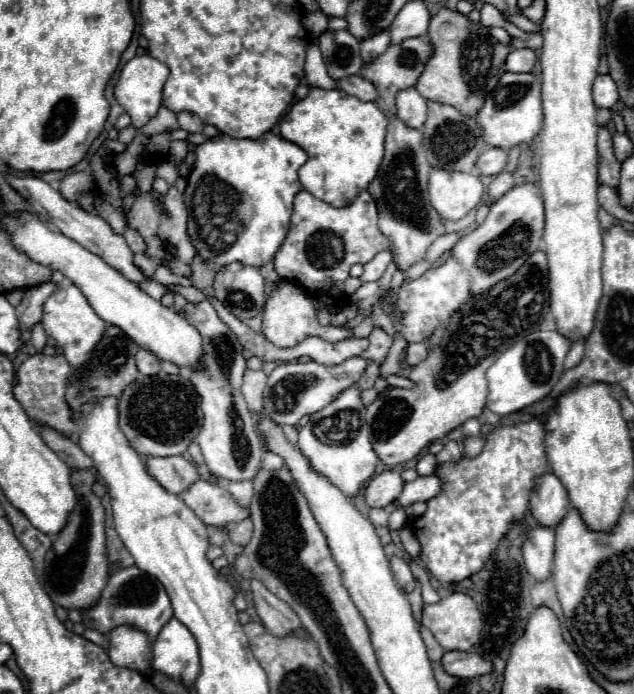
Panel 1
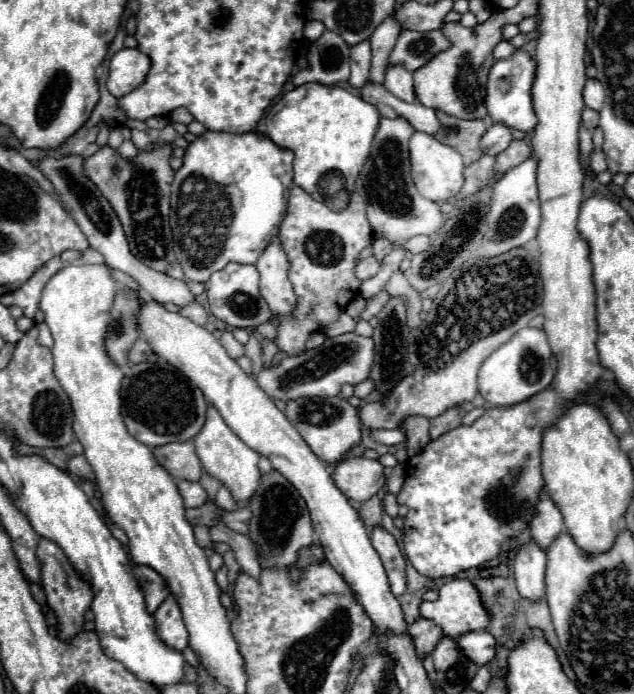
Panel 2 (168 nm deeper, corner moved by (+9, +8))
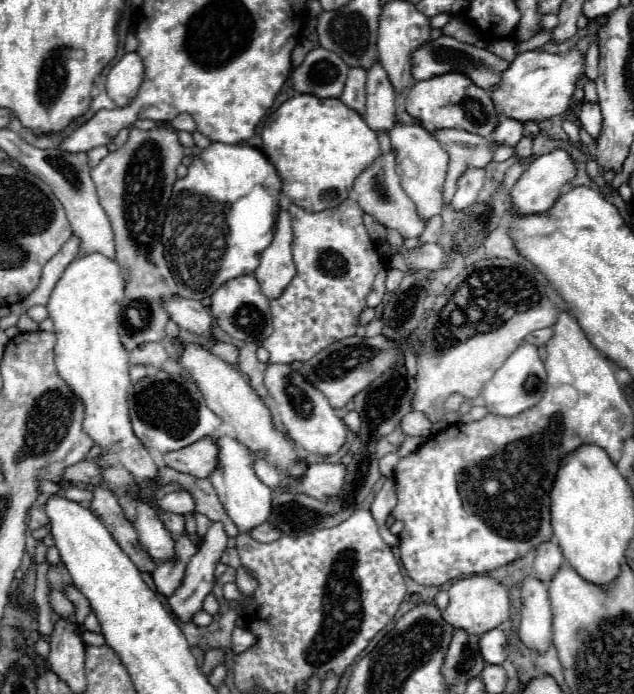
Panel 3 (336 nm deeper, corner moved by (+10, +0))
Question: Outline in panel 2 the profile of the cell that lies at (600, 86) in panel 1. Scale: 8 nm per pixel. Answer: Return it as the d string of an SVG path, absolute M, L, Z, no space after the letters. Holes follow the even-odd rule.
M589 78L589 80L585 82L585 90L583 90L585 106L589 106L589 108L593 108L593 110L601 110L603 98L605 98L605 90L603 90L601 82Z

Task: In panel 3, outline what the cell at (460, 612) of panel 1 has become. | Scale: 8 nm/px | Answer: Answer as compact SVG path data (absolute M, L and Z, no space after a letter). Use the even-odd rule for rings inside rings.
M468 576L468 578L456 580L448 588L448 594L450 594L450 604L448 604L448 608L444 610L442 616L454 628L470 630L470 634L484 634L492 628L498 628L510 616L510 588L496 578Z

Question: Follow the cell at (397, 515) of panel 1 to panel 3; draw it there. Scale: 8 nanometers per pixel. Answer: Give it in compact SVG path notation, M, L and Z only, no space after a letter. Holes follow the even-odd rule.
M390 478L390 480L384 482L384 486L380 488L380 492L376 494L376 498L374 498L372 506L370 506L370 512L372 512L374 520L376 520L380 526L384 526L384 524L386 524L386 518L388 518L388 514L394 510L394 506L396 506L394 478Z

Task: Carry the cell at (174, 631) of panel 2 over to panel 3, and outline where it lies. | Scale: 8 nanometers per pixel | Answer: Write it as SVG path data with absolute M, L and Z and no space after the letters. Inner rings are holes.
M212 522L198 552L192 556L182 586L168 598L172 612L180 620L192 620L192 614L202 610L202 600L212 590L214 566L228 546L228 534L222 522Z

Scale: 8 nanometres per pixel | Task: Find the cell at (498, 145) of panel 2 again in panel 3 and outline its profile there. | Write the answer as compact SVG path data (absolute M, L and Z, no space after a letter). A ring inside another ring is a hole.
M504 118L498 124L498 130L494 130L492 134L496 144L508 144L508 146L516 146L522 136L524 136L524 124L514 118Z

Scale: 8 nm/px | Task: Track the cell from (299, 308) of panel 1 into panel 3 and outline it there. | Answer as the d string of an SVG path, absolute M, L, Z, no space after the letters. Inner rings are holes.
M280 210L278 220L276 220L274 240L262 252L260 266L254 272L266 298L278 298L278 294L282 294L282 290L290 284L290 280L296 274L292 252L290 252L290 242L292 242L290 214L288 210Z

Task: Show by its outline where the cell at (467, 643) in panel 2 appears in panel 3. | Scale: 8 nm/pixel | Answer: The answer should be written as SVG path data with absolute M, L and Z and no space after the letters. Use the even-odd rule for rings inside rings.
M494 628L486 634L482 634L480 650L482 650L482 658L488 664L502 664L508 658L508 644L506 644L504 630Z

